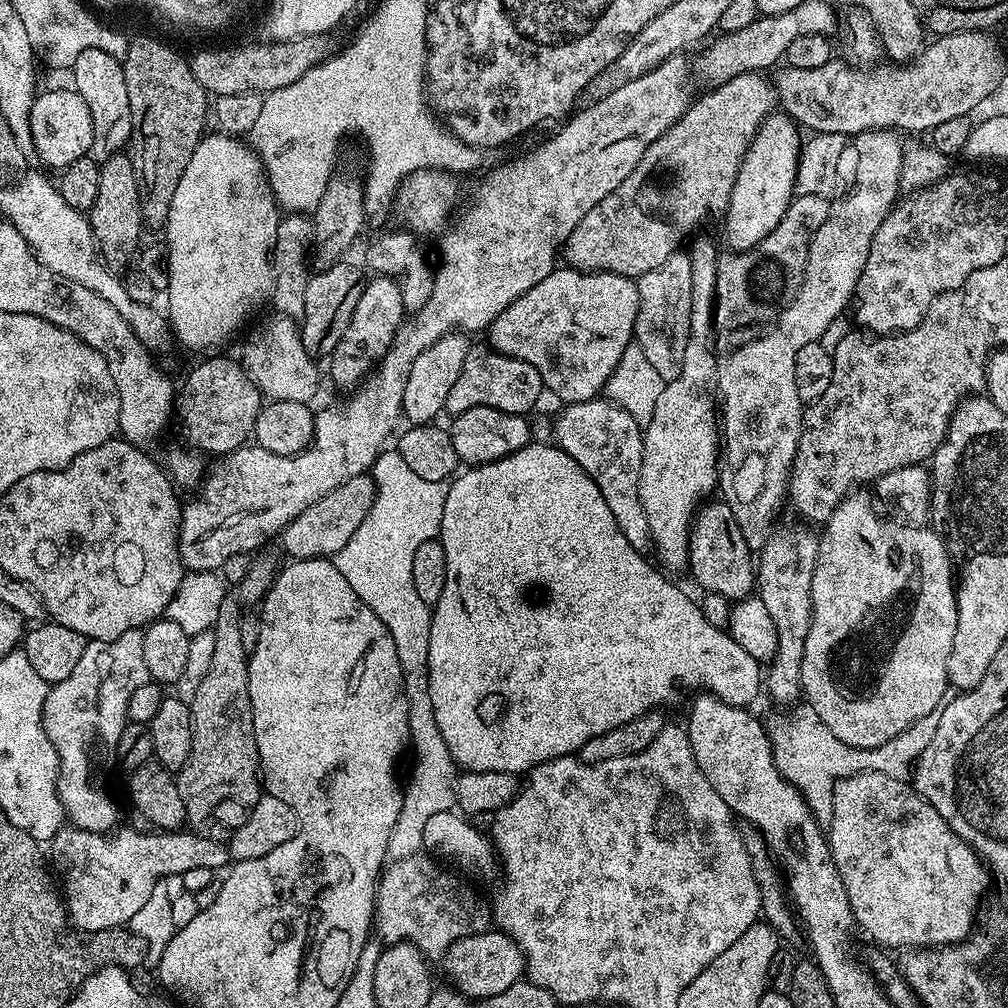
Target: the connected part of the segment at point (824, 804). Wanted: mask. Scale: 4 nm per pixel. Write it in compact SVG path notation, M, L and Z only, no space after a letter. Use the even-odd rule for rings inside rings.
M800 707L795 709L796 716L780 716L770 724L772 757L780 773L803 794L804 801L811 806L817 822L822 826L832 822L834 796L840 781L850 776L858 776L861 772L884 773L907 781L913 775L917 758L934 740L940 717L940 708L935 708L882 746L855 748L834 738L830 726L823 724L812 708Z

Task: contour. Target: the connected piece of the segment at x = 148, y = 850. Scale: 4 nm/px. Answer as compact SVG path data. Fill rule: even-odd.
M73 824L61 825L50 841L52 860L50 862L57 877L62 880L60 886L68 911L71 925L86 934L101 932L104 929L127 925L132 916L146 904L150 894L160 881L168 876L182 876L195 867L205 867L213 872L225 869L231 861L228 847L220 842L211 841L203 833L194 834L192 830L174 832L152 831L138 832L132 828L121 827L111 833L82 830Z

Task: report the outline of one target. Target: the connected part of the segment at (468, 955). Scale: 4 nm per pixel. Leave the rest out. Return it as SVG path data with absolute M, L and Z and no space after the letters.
M499 930L475 932L473 936L454 942L444 951L442 963L448 975L447 983L476 1002L490 998L490 994L502 994L502 990L510 990L510 986L514 986L514 982L526 972L524 951L514 942L514 938Z

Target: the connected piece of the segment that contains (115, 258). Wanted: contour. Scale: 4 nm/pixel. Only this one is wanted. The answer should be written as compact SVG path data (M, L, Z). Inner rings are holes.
M117 154L100 164L98 178L98 194L94 204L87 213L88 221L100 253L107 264L118 273L125 271L124 263L137 255L141 247L140 199L138 198L138 178L134 174L131 155Z

